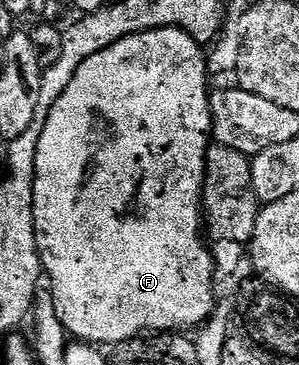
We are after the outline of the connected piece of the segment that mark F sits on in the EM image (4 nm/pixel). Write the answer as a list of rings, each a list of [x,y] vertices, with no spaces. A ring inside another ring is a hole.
[[[175,26],[122,38],[120,42],[97,52],[97,56],[89,56],[89,60],[85,60],[85,64],[77,68],[73,80],[69,80],[69,88],[61,92],[57,104],[53,104],[49,112],[49,120],[45,120],[41,140],[37,140],[33,180],[33,224],[43,273],[46,281],[51,281],[49,291],[55,301],[57,317],[72,339],[88,344],[118,344],[148,332],[187,332],[190,326],[202,326],[217,305],[217,277],[212,251],[201,237],[201,231],[204,229],[203,177],[207,175],[207,147],[209,135],[212,133],[207,62],[203,59],[203,50],[204,47],[200,43]]]

